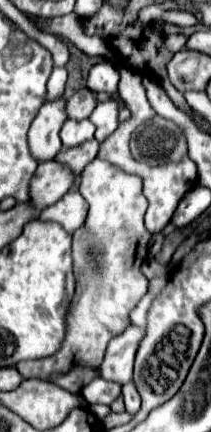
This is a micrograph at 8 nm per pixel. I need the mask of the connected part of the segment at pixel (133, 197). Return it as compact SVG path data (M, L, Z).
M97 157L83 169L79 191L89 203L89 213L83 227L73 235L77 289L67 313L65 345L55 357L21 361L17 369L23 379L47 381L53 375L67 375L75 367L75 353L99 353L101 365L107 343L129 325L129 313L147 293L149 281L139 269L147 259L151 237L143 225L147 211L143 179Z

